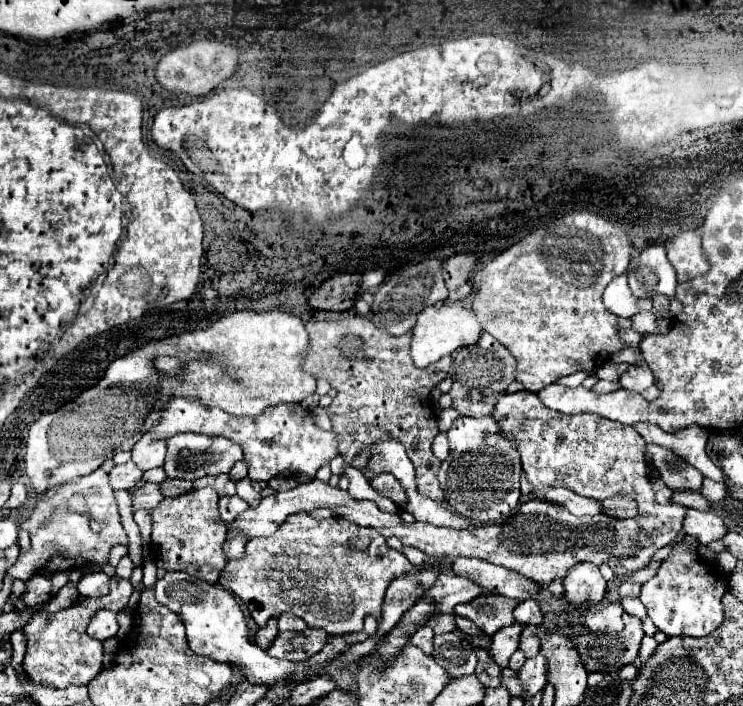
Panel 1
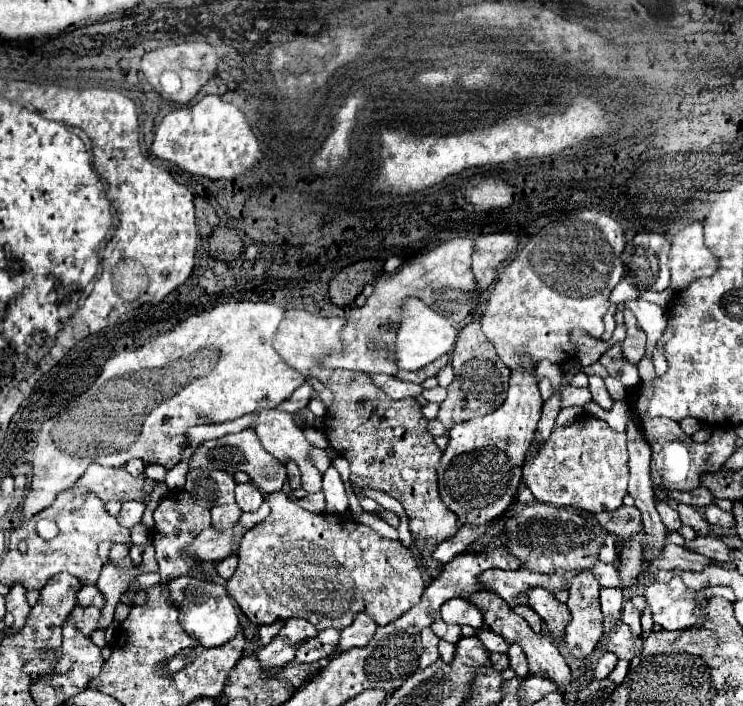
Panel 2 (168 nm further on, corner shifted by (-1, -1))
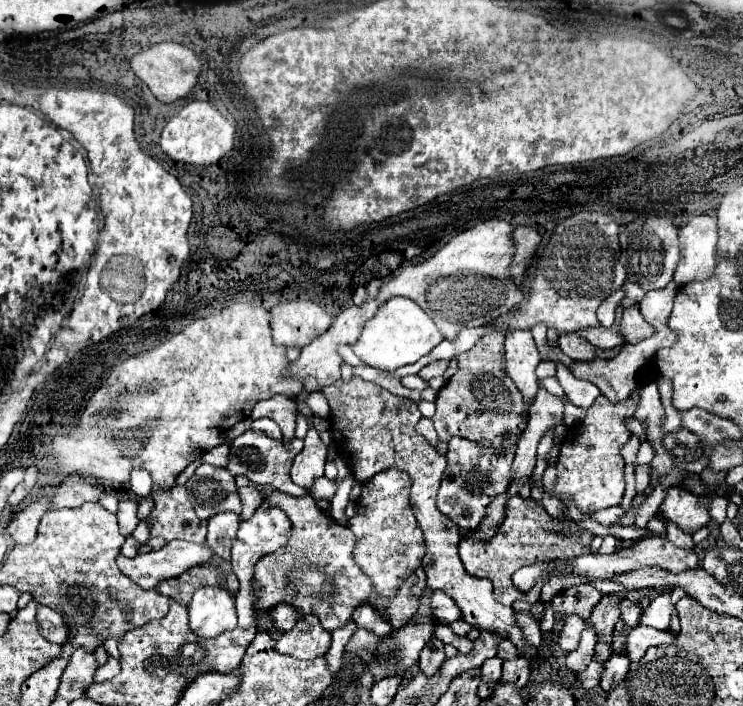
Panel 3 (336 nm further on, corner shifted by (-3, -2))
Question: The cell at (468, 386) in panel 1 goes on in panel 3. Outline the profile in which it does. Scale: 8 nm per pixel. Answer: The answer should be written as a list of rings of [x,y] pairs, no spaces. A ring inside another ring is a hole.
[[[492,331],[484,335],[470,351],[458,355],[456,359],[458,359],[458,371],[450,377],[446,387],[440,389],[436,399],[436,413],[432,421],[438,431],[438,439],[450,441],[454,435],[458,435],[470,441],[480,441],[484,445],[500,445],[500,437],[508,433],[508,429],[512,429],[512,433],[520,433],[520,429],[524,429],[524,421],[520,417],[524,405],[518,389],[512,385],[512,379],[504,373],[504,333]]]

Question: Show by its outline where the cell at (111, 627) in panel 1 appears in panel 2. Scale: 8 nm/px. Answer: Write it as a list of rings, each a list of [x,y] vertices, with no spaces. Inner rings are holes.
[[[76,606],[70,614],[70,618],[66,618],[66,620],[70,620],[78,628],[78,632],[82,632],[84,636],[90,636],[98,626],[98,618],[100,618],[98,608],[94,608],[94,606],[86,606],[86,608]]]

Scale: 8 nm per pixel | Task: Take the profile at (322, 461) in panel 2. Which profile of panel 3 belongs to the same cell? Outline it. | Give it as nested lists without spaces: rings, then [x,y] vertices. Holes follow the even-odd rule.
[[[248,429],[246,433],[242,433],[240,437],[236,437],[230,445],[230,459],[228,459],[228,465],[226,469],[232,473],[232,475],[246,475],[254,485],[270,485],[278,491],[284,491],[292,497],[304,497],[306,495],[306,489],[298,487],[292,483],[290,479],[290,465],[294,461],[294,457],[298,453],[302,453],[302,441],[300,439],[294,439],[292,443],[284,443],[284,441],[274,441],[270,437],[266,437],[262,431],[252,431]]]

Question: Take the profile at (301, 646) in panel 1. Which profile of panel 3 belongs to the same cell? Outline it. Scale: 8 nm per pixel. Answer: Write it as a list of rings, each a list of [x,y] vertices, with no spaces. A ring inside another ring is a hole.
[[[356,629],[346,645],[346,653],[356,655],[362,661],[368,661],[368,657],[372,657],[372,649],[376,649],[378,643],[380,643],[380,637],[372,637],[366,629]]]

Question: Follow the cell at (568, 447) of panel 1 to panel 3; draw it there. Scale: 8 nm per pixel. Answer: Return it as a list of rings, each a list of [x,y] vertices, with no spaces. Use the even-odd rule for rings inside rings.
[[[604,395],[598,396],[588,409],[584,422],[581,423],[581,432],[568,435],[566,439],[566,453],[560,453],[560,461],[564,467],[558,467],[558,481],[556,493],[560,497],[572,497],[582,513],[608,509],[620,505],[624,497],[624,457],[622,447],[630,439],[630,431],[622,423],[624,417],[632,417],[636,409],[636,397],[628,401],[628,405],[612,405]]]

